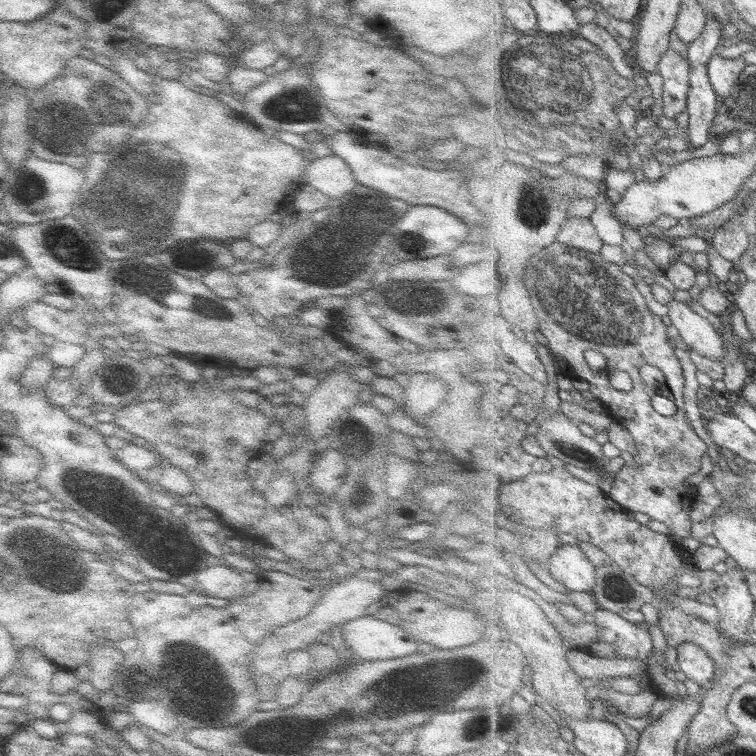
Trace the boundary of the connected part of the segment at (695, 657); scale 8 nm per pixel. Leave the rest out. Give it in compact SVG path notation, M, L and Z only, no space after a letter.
M692 642L681 644L677 650L679 662L676 668L700 687L710 684L717 672L716 660L704 648Z

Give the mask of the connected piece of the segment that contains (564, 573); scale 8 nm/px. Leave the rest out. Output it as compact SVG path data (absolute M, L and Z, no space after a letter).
M578 544L556 550L550 560L550 573L572 592L592 592L597 585L598 568Z

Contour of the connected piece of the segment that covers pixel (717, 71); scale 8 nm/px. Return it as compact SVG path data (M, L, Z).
M714 56L710 61L710 78L714 86L714 90L718 92L721 98L729 98L734 90L734 85L740 79L740 75L744 73L745 67L748 65L746 58L738 57L728 60L722 56Z

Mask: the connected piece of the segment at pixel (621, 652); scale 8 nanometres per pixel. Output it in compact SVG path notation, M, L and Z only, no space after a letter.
M598 610L594 616L599 630L597 641L612 644L618 657L644 661L646 663L645 674L632 676L632 678L640 682L642 690L654 692L656 698L665 696L666 694L654 683L650 674L655 663L654 638L650 634L650 630L644 630L638 626L638 623L630 622L610 610Z

